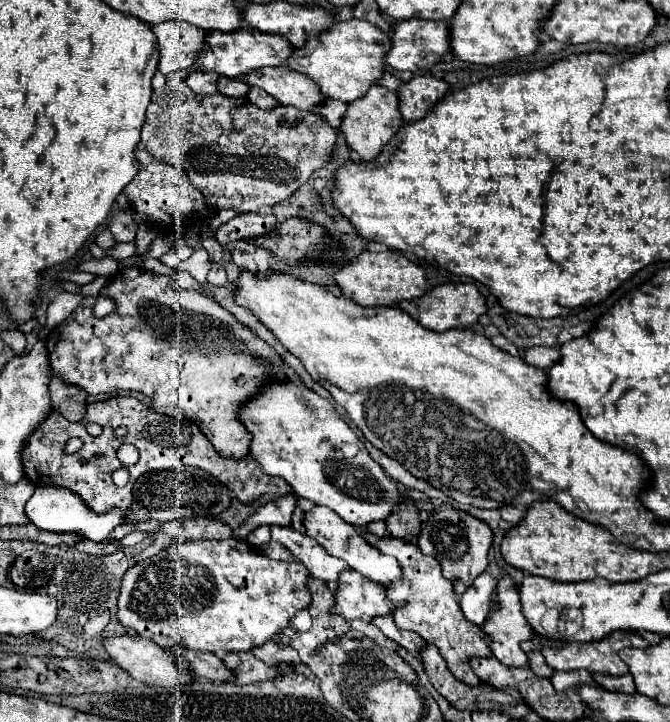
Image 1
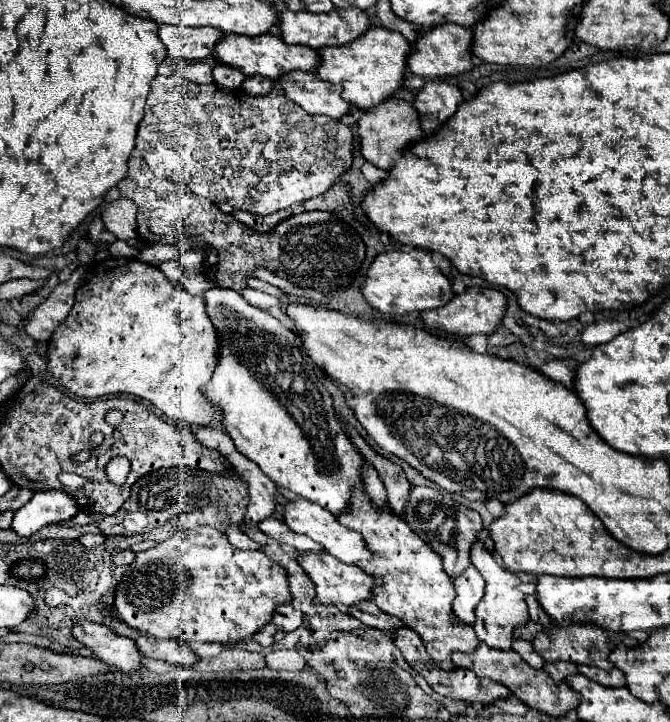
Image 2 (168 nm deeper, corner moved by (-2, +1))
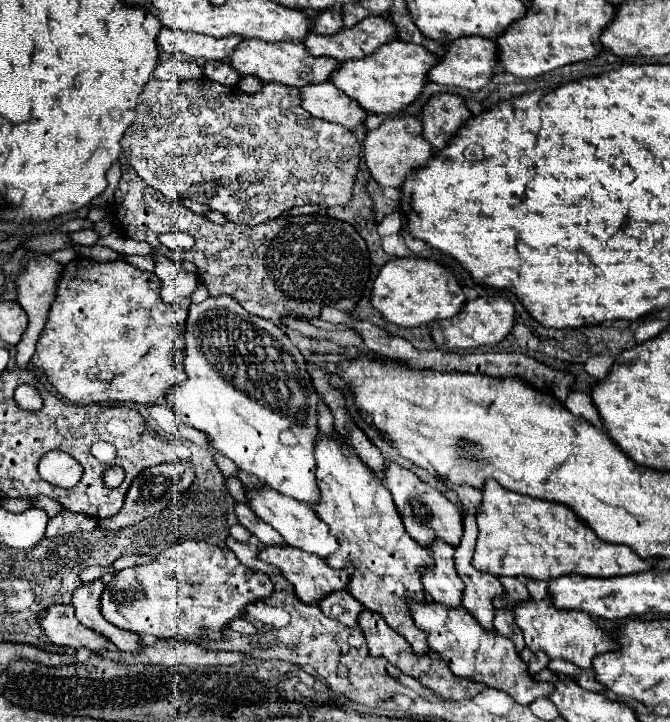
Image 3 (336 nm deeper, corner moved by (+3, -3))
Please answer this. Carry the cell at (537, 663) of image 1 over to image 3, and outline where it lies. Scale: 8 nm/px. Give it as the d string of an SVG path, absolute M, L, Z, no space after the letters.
M497 610L497 612L495 612L495 628L497 628L497 632L499 632L501 636L509 638L509 640L515 644L517 652L521 652L521 650L525 648L523 634L521 634L519 626L515 624L513 614L511 614L509 610Z

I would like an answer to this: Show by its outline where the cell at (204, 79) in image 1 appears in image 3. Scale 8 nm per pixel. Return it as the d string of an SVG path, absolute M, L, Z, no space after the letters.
M173 58L161 60L153 72L153 78L159 80L199 80L199 76L203 76L203 68L199 64Z

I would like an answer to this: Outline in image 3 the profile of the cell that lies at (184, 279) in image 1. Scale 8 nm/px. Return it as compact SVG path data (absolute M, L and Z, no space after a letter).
M209 296L201 304L191 304L181 364L187 380L175 384L165 396L181 422L205 432L211 444L223 456L231 458L243 472L257 476L279 494L315 506L315 502L319 502L315 484L319 396L311 384L303 354L289 342L287 334L277 324L271 324L271 320L245 312L245 308L241 308L237 300L231 300L231 296Z

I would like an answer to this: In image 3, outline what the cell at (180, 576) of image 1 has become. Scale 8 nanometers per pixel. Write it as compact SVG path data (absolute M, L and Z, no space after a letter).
M181 540L159 554L153 562L137 564L131 568L123 568L111 580L111 584L103 590L101 596L101 612L103 616L115 624L117 628L151 634L157 638L203 638L205 632L221 634L227 630L229 622L235 618L243 618L247 614L247 606L259 600L267 600L275 592L271 580L263 572L255 572L243 564L239 564L237 556L219 546L207 544L205 540Z

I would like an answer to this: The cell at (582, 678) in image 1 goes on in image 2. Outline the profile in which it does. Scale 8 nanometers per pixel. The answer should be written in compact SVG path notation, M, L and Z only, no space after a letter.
M562 660L546 662L546 664L544 664L544 670L546 670L546 672L548 672L556 682L560 682L560 680L564 680L566 676L570 676L570 674L576 674L576 672L578 672L574 662L562 662Z

